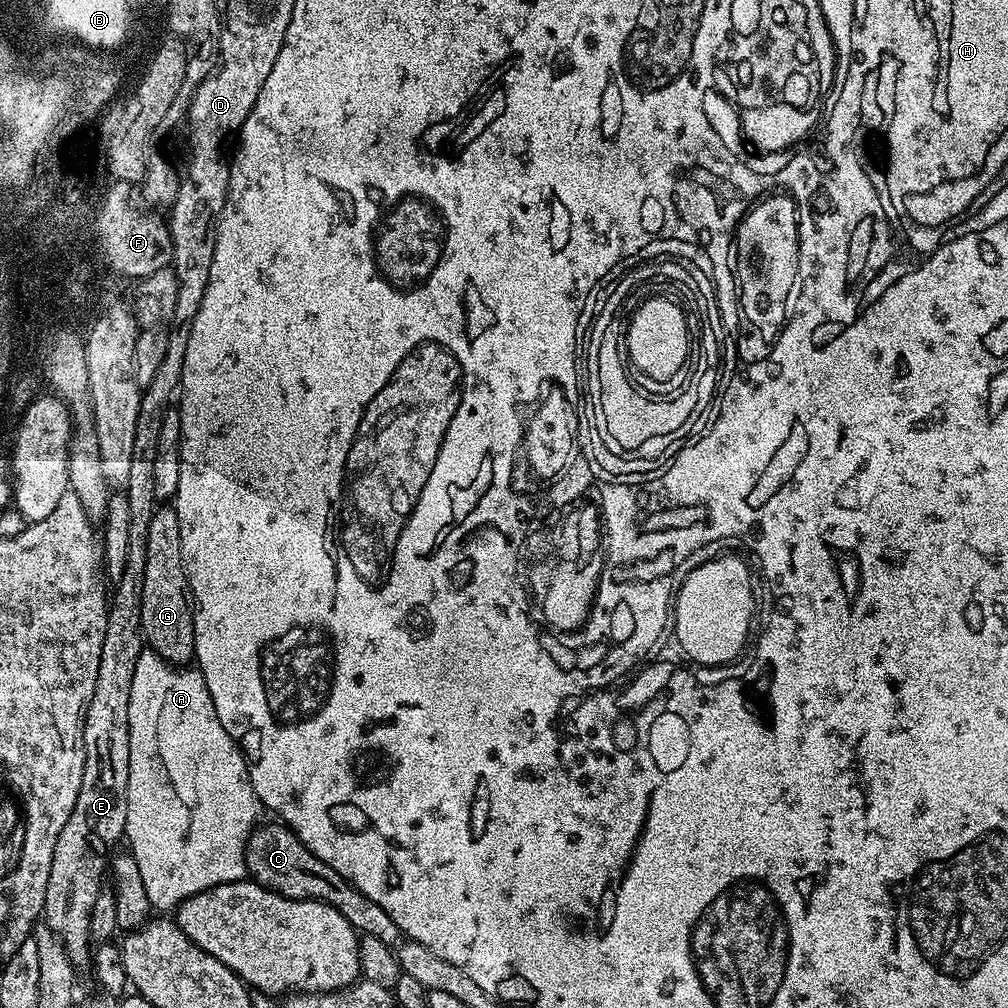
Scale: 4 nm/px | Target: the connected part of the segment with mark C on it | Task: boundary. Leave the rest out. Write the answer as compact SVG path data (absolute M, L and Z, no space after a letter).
M261 823L252 831L246 842L244 861L248 867L248 876L255 883L291 900L317 900L328 904L334 910L338 910L357 933L373 936L393 946L401 943L400 928L394 922L394 918L390 918L390 914L386 914L386 910L378 906L378 902L370 902L370 898L366 898L362 890L344 880L342 874L326 866L322 858L306 850L304 843L289 830L287 824L272 823L276 824Z

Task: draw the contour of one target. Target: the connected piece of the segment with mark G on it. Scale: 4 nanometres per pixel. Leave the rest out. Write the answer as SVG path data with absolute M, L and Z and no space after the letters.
M160 506L152 513L150 530L146 534L146 570L142 582L142 606L140 607L140 631L147 647L157 652L167 664L188 666L196 655L194 646L194 618L192 591L182 562L182 534L178 530L178 514L175 507Z

